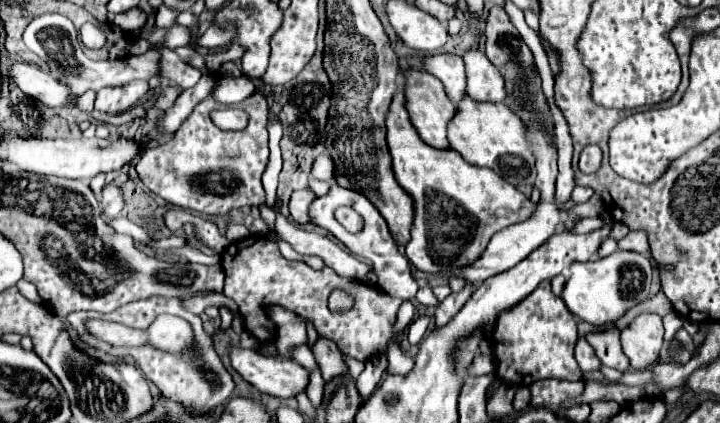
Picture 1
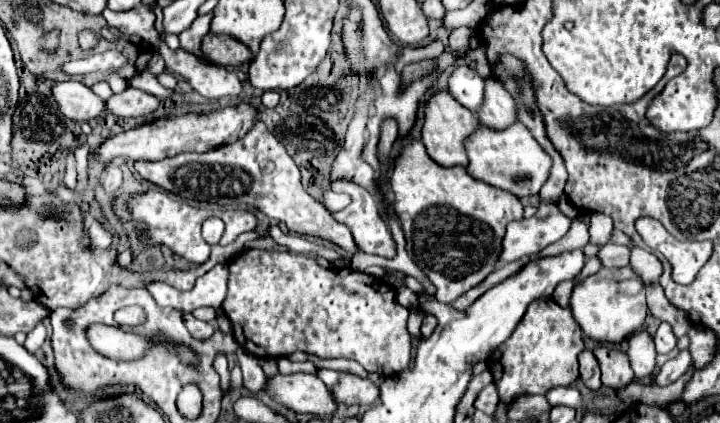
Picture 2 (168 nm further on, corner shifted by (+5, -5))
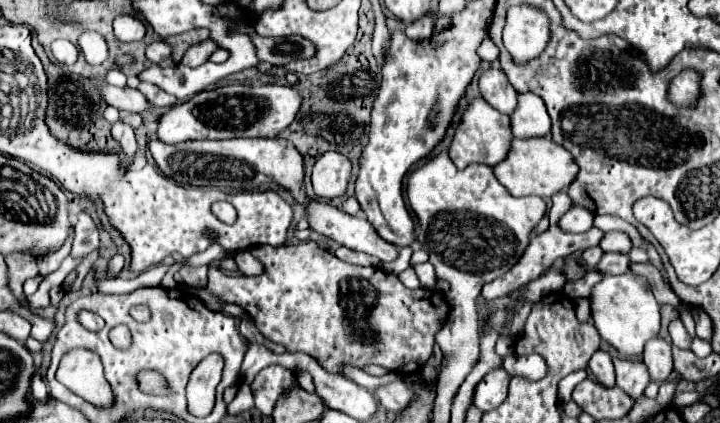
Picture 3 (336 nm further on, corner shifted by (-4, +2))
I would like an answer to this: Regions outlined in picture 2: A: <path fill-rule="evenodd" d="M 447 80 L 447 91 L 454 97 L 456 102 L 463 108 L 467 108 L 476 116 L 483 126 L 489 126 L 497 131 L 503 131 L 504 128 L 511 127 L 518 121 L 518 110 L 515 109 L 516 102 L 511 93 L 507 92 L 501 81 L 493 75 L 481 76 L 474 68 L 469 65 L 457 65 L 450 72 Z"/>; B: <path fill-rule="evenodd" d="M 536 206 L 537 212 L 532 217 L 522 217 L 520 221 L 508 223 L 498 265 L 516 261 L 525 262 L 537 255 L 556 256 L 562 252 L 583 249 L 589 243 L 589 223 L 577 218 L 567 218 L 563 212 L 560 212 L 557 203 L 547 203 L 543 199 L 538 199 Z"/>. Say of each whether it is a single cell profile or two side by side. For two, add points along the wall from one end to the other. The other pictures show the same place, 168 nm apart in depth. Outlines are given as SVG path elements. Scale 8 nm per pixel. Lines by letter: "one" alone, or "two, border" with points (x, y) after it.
A: two, border (485, 78), (482, 101), (478, 109), (473, 113)
B: two, border (571, 219), (570, 226), (561, 238), (551, 242), (541, 254)

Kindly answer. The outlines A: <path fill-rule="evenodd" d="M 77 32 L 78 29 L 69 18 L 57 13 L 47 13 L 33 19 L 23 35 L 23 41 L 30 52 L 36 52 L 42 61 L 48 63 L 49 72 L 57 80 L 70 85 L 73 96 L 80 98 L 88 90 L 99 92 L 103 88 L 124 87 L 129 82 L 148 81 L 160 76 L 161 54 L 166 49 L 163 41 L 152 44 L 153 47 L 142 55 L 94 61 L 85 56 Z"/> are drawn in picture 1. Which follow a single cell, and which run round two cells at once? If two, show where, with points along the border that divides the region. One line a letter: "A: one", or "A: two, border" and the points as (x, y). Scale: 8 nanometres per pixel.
A: one

